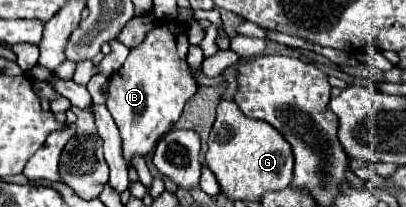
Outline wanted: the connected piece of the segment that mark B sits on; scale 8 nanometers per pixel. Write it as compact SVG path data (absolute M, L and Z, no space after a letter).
M163 22L147 34L141 46L131 50L125 64L111 76L107 108L123 138L123 160L127 160L127 168L133 166L133 156L147 156L155 150L155 144L173 130L185 102L195 94L197 84L185 62L187 50L185 26L179 22Z

